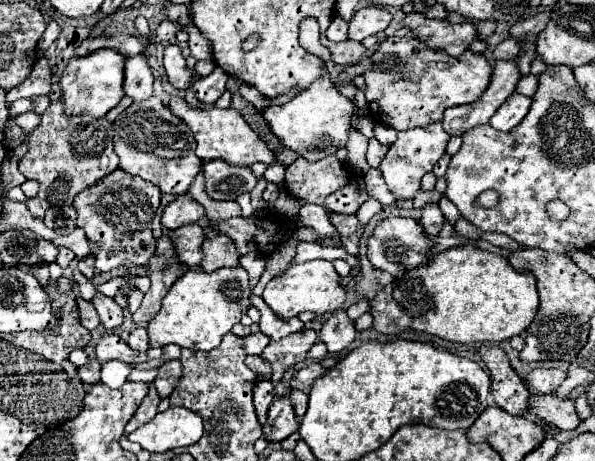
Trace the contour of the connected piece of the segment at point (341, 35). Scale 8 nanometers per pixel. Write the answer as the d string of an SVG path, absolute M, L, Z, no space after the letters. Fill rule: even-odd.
M336 16L336 18L332 20L332 24L330 24L330 28L328 28L326 36L328 36L328 40L340 42L340 40L346 40L346 38L348 38L348 36L346 36L346 32L348 32L348 22L346 22L344 18Z

